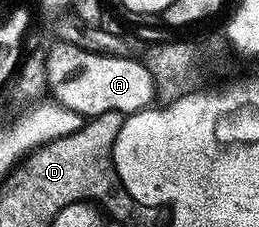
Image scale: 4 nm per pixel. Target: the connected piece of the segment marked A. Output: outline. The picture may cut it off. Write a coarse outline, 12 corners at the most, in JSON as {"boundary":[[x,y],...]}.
{"boundary":[[63,40],[47,87],[83,116],[129,116],[155,101],[145,61]]}

